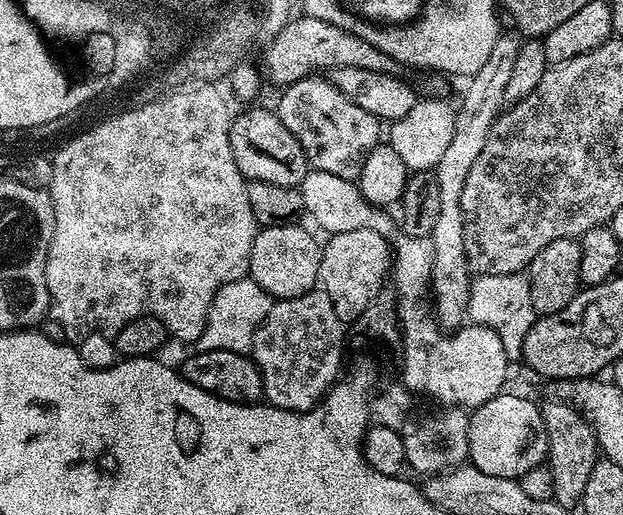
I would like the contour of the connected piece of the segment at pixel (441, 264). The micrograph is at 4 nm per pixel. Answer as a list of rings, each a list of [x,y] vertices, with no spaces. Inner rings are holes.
[[[500,35],[485,66],[481,66],[481,70],[477,70],[477,74],[466,81],[467,89],[463,92],[463,101],[455,108],[453,139],[450,140],[449,147],[441,153],[441,162],[437,162],[433,170],[437,191],[441,194],[441,206],[440,213],[437,214],[437,224],[433,226],[430,235],[433,244],[433,268],[429,292],[433,298],[435,295],[434,319],[439,319],[447,330],[458,329],[464,323],[473,279],[465,258],[461,190],[465,188],[465,178],[469,178],[469,170],[473,170],[473,162],[477,162],[477,154],[481,154],[485,138],[489,138],[489,130],[495,125],[495,117],[499,115],[505,102],[503,91],[509,82],[509,73],[513,70],[513,62],[520,46],[520,41],[514,35],[511,36]]]

